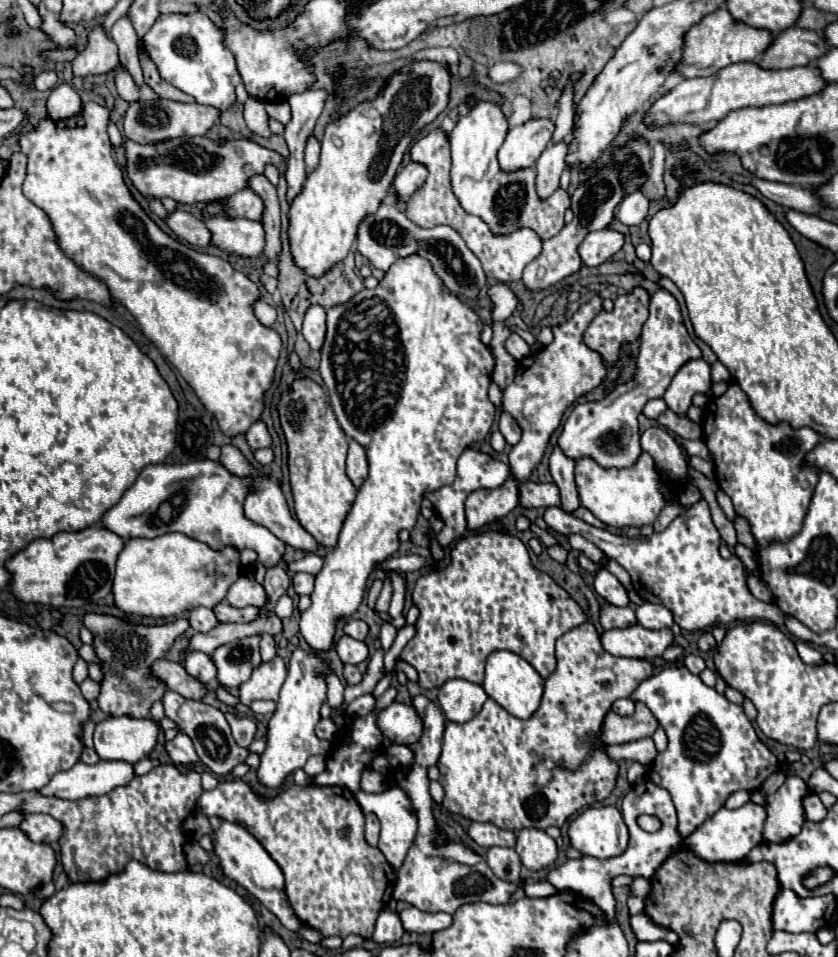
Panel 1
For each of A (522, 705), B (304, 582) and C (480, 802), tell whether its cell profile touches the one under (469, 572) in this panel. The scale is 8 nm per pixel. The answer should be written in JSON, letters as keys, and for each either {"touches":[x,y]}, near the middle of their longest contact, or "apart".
{"A":{"touches":[518,656]},"B":"apart","C":{"touches":[555,648]}}

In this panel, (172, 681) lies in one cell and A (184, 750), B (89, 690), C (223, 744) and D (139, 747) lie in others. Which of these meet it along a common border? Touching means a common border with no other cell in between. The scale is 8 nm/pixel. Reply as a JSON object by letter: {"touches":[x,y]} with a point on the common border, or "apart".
{"A":"apart","B":"apart","C":{"touches":[183,696]},"D":"apart"}

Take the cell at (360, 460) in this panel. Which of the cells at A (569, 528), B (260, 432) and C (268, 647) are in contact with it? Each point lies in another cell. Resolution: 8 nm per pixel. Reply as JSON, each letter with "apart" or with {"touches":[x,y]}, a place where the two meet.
{"A":"apart","B":"apart","C":"apart"}

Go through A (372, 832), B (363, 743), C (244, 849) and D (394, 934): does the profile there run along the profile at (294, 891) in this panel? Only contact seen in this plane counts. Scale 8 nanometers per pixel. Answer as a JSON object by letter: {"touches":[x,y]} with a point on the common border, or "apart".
{"A":{"touches":[364,834]},"B":{"touches":[334,785]},"C":{"touches":[274,860]},"D":{"touches":[375,923]}}

